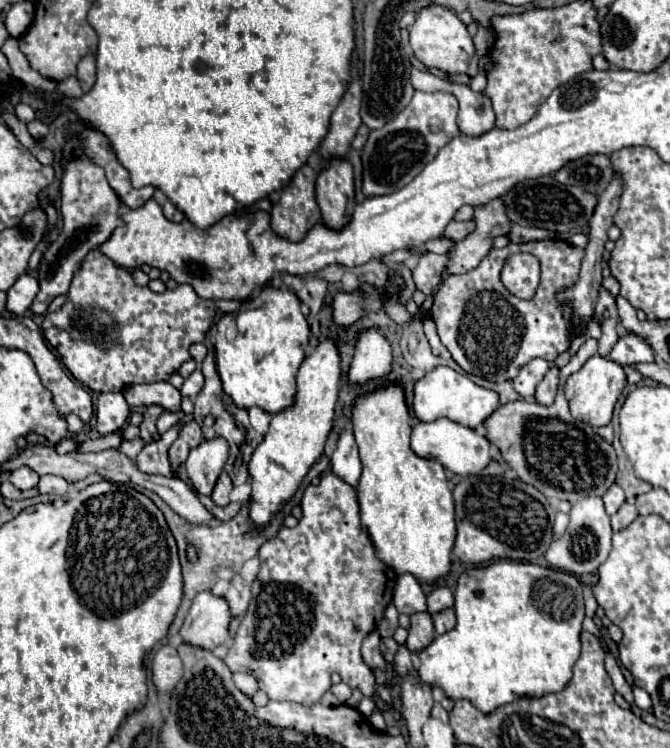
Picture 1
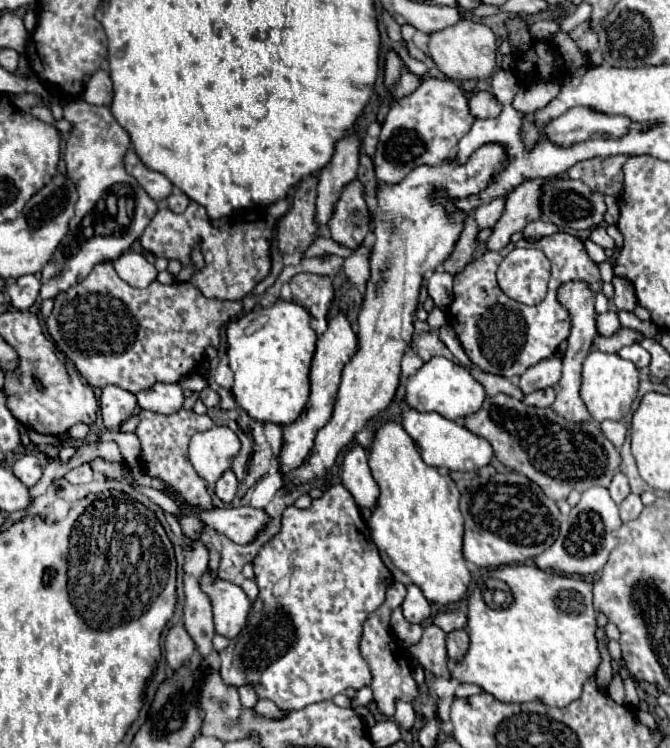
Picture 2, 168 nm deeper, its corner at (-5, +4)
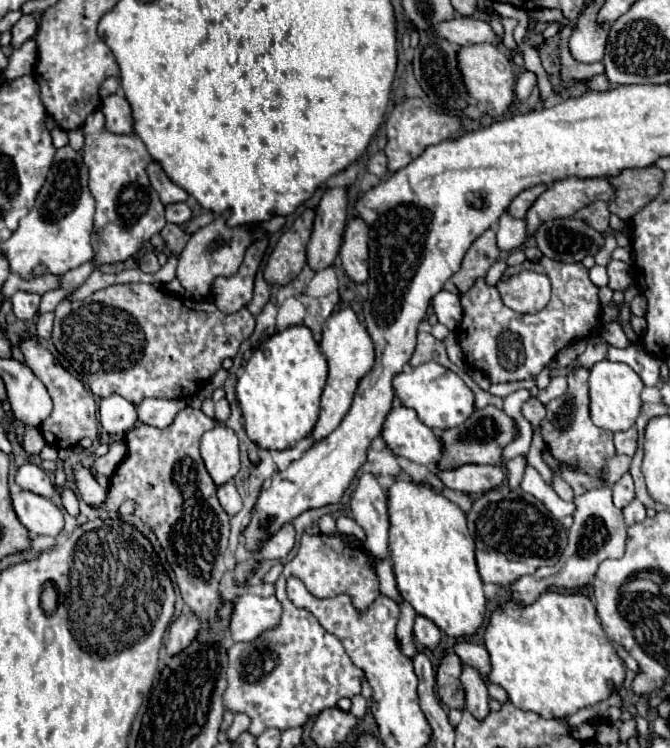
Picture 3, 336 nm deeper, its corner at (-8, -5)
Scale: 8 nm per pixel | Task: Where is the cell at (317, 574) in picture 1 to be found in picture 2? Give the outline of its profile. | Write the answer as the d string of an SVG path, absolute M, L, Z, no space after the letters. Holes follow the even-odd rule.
M333 484L329 486L321 498L313 498L311 506L305 510L299 510L295 506L287 506L281 518L281 528L279 532L259 550L259 554L253 560L253 570L255 570L255 582L259 586L259 598L253 602L251 612L247 616L247 622L241 630L241 634L237 638L231 640L231 644L219 652L221 658L221 676L227 684L233 686L243 686L243 684L253 684L257 688L259 698L267 698L273 700L279 708L283 710L299 710L305 708L309 704L315 702L323 702L323 700L331 700L335 694L345 692L349 686L359 690L363 686L371 684L371 670L367 666L367 662L363 660L361 652L359 652L359 644L361 644L361 634L363 634L363 624L367 620L367 616L371 612L375 612L383 602L385 602L385 592L387 588L393 584L393 576L389 572L389 568L383 564L381 556L379 556L379 548L371 542L369 534L367 534L367 524L361 516L359 506L355 504L351 492L343 486L343 484Z

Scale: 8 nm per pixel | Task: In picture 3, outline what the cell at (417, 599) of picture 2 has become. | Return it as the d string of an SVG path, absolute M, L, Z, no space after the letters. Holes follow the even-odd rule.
M416 615L416 623L414 623L414 639L420 643L420 647L424 649L436 649L440 639L442 639L442 633L440 629L426 617L422 615Z

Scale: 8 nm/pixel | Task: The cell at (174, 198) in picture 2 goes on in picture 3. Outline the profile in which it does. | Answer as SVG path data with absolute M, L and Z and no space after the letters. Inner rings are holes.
M172 203L166 207L166 221L174 225L184 225L190 221L190 207L186 203Z

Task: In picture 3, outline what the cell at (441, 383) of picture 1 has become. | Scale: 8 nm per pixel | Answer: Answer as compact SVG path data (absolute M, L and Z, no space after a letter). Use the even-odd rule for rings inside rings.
M434 361L398 373L392 379L392 387L400 403L414 409L418 413L418 419L430 429L450 429L462 425L474 411L474 393L456 373Z

